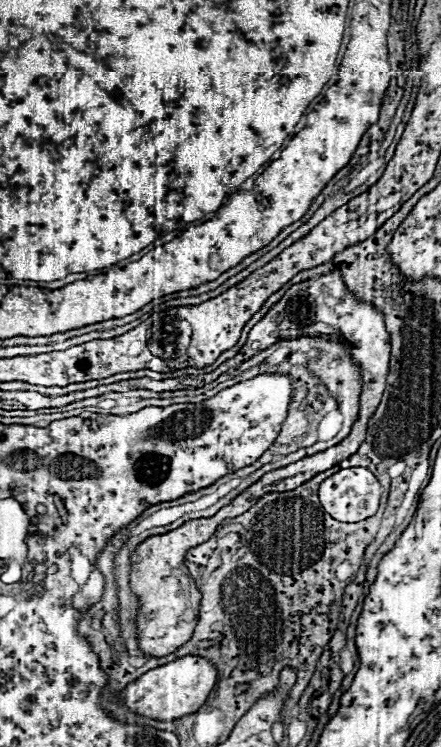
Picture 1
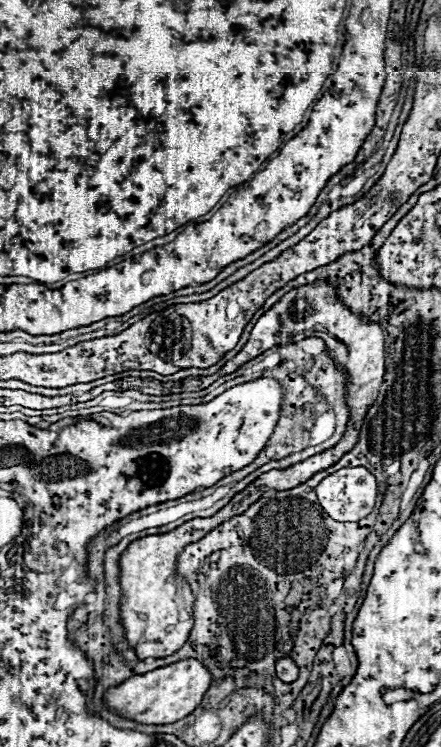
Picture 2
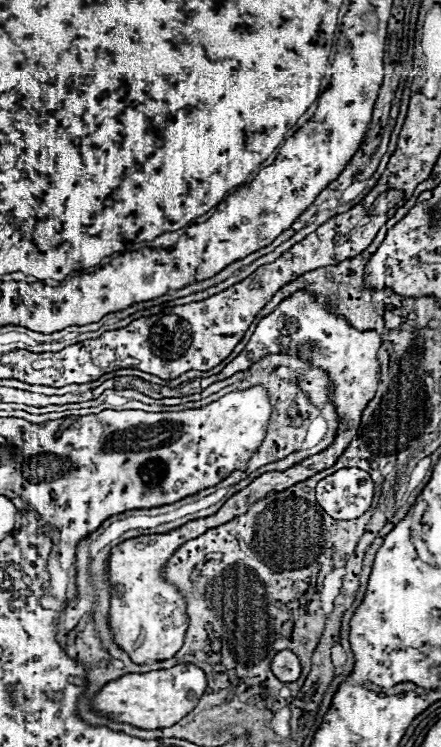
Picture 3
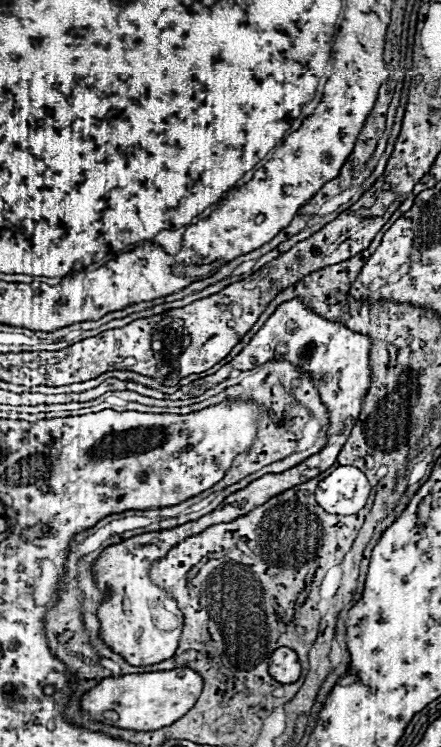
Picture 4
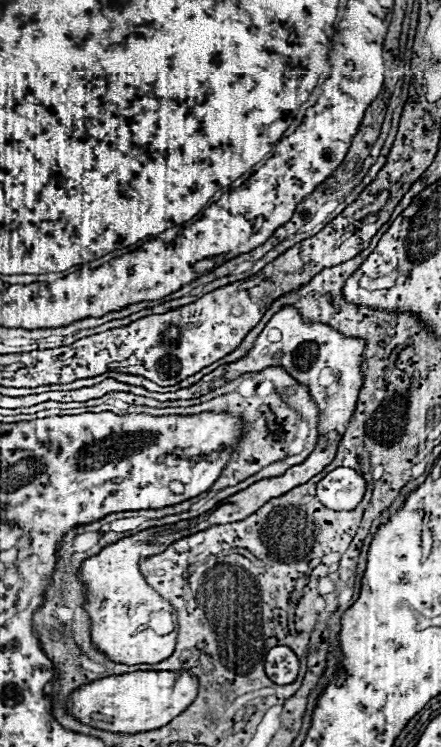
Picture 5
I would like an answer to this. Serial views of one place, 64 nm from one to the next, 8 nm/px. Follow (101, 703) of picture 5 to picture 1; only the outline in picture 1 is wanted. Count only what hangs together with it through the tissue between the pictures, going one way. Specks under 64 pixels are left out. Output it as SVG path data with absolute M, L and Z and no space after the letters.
M188 654L170 664L158 666L142 674L136 682L128 684L122 692L122 702L140 716L148 716L152 720L174 720L198 712L198 708L206 702L208 694L214 690L216 682L218 668L208 658Z

